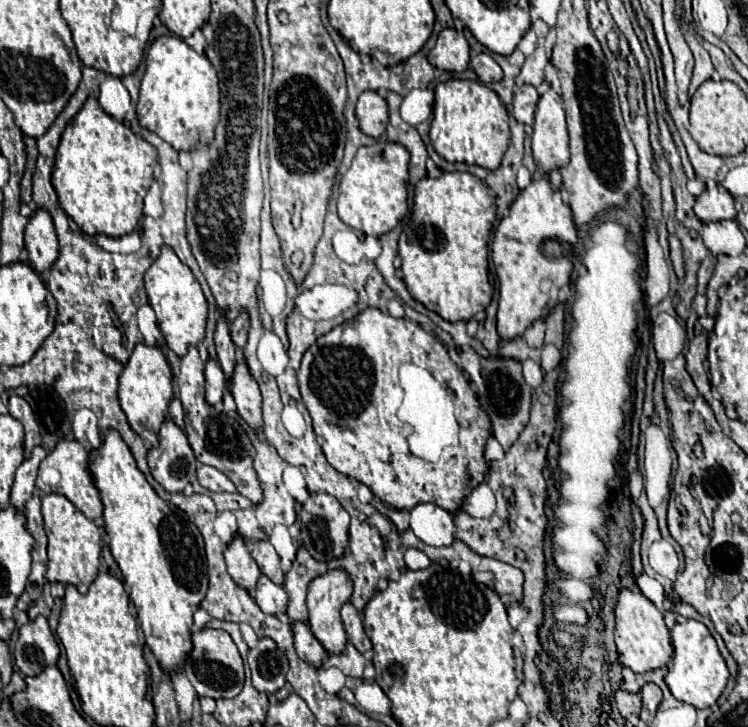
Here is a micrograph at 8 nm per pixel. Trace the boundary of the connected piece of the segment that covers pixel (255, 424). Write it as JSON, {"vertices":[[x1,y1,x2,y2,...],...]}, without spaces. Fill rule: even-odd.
{"vertices":[[244,362,236,366,236,378,232,378,232,396,238,408,238,414,246,420,246,424,260,432,262,428,262,396,256,386,256,380,248,374]]}

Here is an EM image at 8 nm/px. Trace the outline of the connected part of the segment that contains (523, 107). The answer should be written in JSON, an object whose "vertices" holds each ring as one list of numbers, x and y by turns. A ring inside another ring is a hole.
{"vertices":[[524,84,518,90,518,94,514,96,514,110,512,110,512,114,514,114,516,122,532,126,536,104,538,104,538,92,536,92,536,88]]}

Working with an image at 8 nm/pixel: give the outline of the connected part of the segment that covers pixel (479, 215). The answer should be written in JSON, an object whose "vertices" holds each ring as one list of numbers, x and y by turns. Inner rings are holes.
{"vertices":[[444,172,440,178,422,178,414,188,412,218,402,230,398,242,398,254,402,258,402,274,408,292,428,310,434,310,448,322,470,320,476,312,484,310,490,304,494,292,494,284,488,274,488,238,494,220,494,194,474,174]]}

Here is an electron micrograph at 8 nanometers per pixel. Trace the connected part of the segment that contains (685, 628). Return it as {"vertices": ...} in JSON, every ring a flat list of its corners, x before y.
{"vertices":[[684,620,676,622,672,628,672,644,674,656,666,676,666,684,676,700,692,704,694,708,708,708,712,706,728,682,728,668,726,662,712,638,710,630,698,620]]}

